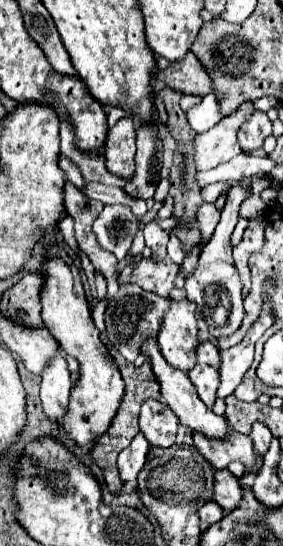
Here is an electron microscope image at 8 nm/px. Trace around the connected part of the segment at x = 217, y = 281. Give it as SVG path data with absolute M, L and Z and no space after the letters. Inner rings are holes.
M244 179L244 187L234 185L234 187L230 189L228 199L226 199L226 205L224 205L224 209L222 209L220 223L216 225L216 229L214 229L210 241L202 247L198 267L196 267L196 271L186 279L186 287L184 287L186 293L188 293L188 299L194 301L194 303L198 305L196 317L202 321L202 329L206 329L212 337L232 335L232 333L240 327L242 317L244 317L244 307L242 307L242 281L240 281L238 271L236 271L234 261L232 261L230 235L232 235L232 231L234 231L234 227L236 227L236 221L238 221L238 209L240 209L240 203L248 197L248 195L246 195L248 189L250 189L250 179ZM216 287L220 287L220 289L224 289L224 291L228 293L228 299L230 299L230 311L228 311L228 319L226 319L226 323L224 323L222 327L218 327L218 325L216 325L216 327L208 327L208 323L206 323L206 315L212 319L212 309L210 309L210 303L208 303L210 299L206 299L206 297L208 297L208 293L212 293L212 289L216 289Z

